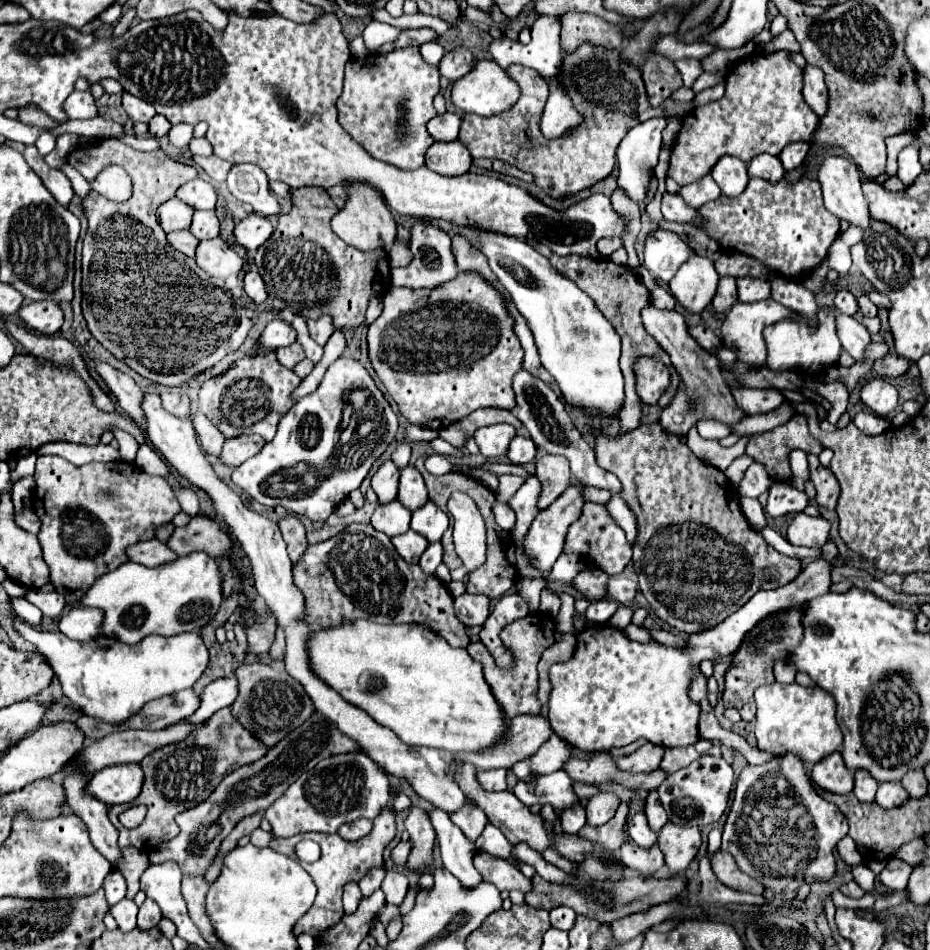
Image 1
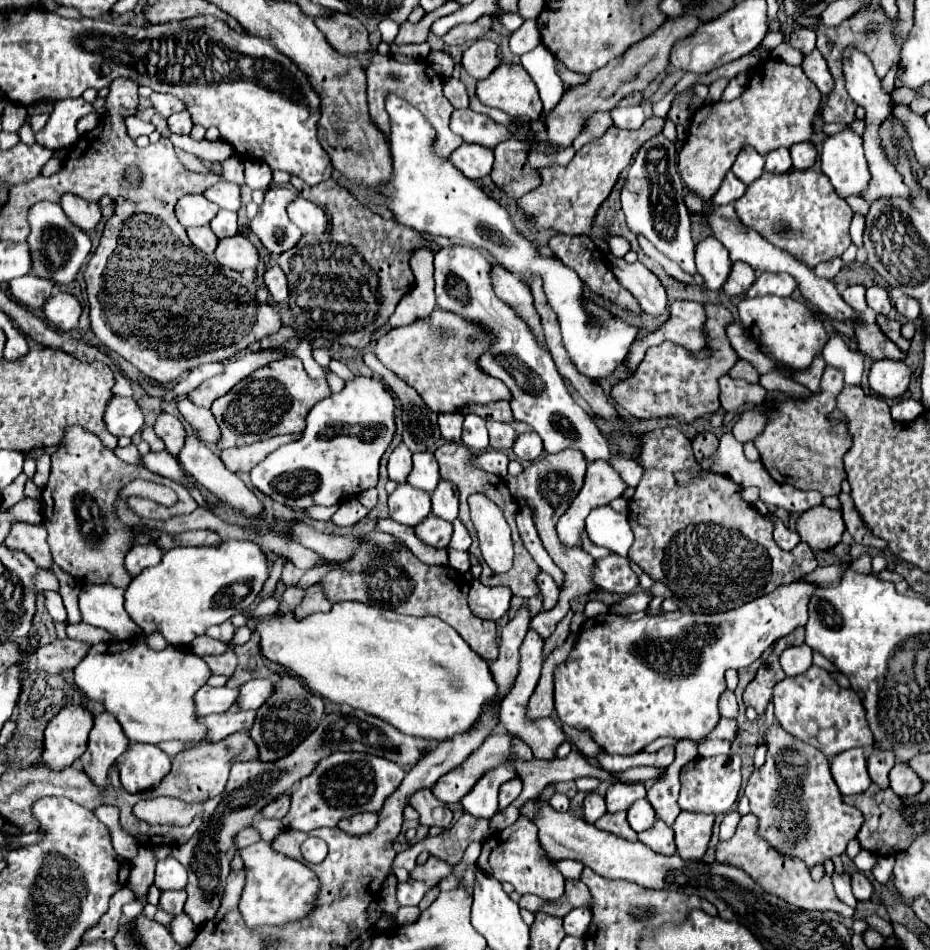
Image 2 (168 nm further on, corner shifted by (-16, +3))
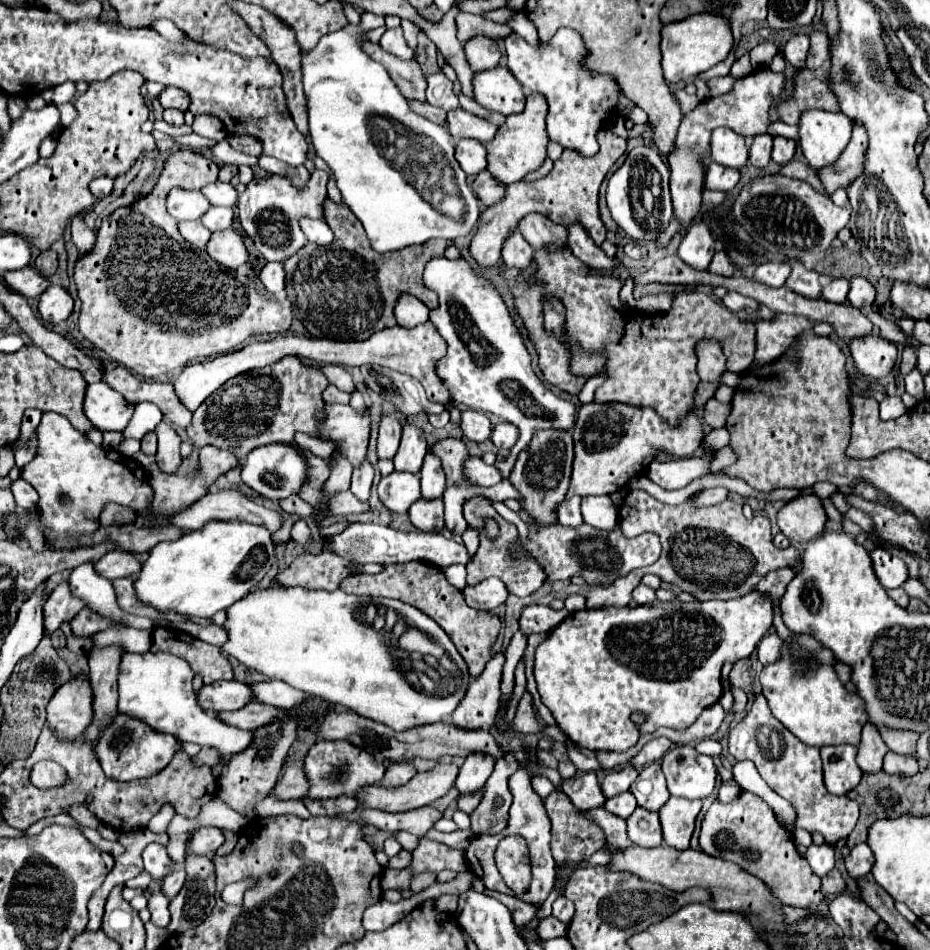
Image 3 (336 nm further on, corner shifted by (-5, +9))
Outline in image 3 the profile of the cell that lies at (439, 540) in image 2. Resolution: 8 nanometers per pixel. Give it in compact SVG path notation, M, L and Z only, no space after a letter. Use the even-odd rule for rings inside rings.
M417 500L409 508L411 524L421 532L441 532L443 530L443 500Z

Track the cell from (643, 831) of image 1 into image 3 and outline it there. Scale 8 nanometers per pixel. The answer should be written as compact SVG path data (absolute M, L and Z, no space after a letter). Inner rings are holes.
M625 792L625 794L617 794L617 796L609 798L603 806L605 806L605 810L609 810L611 814L627 820L629 814L637 808L637 800L635 800L635 796L633 796L631 792Z

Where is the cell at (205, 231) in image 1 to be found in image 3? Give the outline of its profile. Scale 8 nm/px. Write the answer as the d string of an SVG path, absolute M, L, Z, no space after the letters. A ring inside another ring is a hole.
M211 206L207 210L205 216L201 216L201 222L211 230L211 232L219 232L231 226L233 220L233 208L215 208Z

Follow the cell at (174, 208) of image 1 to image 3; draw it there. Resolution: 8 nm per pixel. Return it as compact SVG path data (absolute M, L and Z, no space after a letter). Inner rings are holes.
M173 188L167 196L167 210L169 214L181 222L181 220L199 220L209 208L209 200L201 196L197 190L183 190Z

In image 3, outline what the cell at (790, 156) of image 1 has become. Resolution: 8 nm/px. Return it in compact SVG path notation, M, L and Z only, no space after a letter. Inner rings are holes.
M775 136L775 140L773 140L773 162L775 164L787 164L793 158L795 148L797 148L795 140L785 138L785 136Z

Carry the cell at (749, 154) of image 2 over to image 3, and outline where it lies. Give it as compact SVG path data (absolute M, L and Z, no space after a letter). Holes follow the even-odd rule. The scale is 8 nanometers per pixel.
M717 128L711 136L711 158L721 166L741 170L749 160L745 138L729 128Z

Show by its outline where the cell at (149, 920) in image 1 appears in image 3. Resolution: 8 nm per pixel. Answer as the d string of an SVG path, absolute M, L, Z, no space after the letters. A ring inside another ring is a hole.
M175 870L171 872L165 880L163 880L163 886L161 886L161 892L171 900L173 896L177 896L177 892L183 888L183 882L185 882L185 870Z

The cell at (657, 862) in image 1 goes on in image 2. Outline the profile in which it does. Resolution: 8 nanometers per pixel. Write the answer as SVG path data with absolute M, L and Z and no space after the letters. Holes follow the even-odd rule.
M656 820L652 828L644 830L638 834L638 840L642 844L648 844L654 852L664 852L664 856L676 854L676 844L674 844L674 832L670 826L666 826L662 820Z

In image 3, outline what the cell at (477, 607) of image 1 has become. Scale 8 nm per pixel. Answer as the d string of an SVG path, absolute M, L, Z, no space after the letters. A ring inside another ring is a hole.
M489 578L489 580L479 582L475 586L465 586L463 596L471 608L489 612L489 610L501 606L507 600L509 592L499 578Z

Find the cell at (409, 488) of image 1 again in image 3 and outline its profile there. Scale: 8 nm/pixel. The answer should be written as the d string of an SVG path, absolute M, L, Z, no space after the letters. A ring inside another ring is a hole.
M413 424L405 426L403 436L401 436L401 446L395 456L395 470L417 474L423 466L423 458L425 458L427 450L429 450L429 446L425 442L423 430Z

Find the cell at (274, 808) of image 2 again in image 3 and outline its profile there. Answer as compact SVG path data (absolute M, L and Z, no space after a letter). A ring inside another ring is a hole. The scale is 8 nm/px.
M287 766L281 770L281 780L275 784L271 790L271 796L277 800L291 800L291 798L301 798L307 794L307 780L303 774L303 766Z

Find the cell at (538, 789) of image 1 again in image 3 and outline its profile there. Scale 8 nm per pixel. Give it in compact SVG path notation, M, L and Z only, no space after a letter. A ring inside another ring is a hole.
M469 754L459 768L459 776L455 782L459 794L479 792L493 772L494 764L495 760L487 754Z

